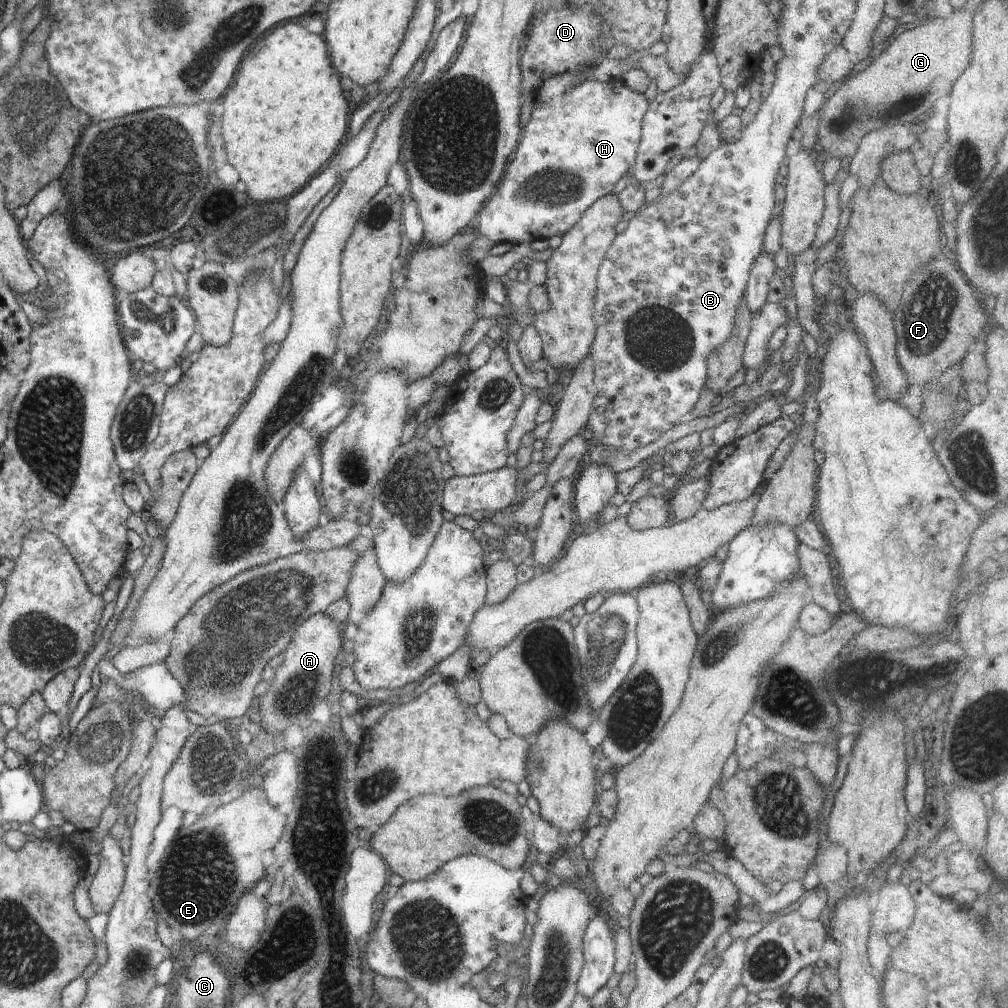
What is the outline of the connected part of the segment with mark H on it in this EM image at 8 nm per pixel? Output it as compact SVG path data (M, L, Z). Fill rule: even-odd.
M610 79L605 83L601 81L584 82L582 86L576 86L570 94L565 97L565 100L561 104L560 108L550 108L548 104L545 104L546 108L540 108L536 112L532 111L532 118L524 132L521 133L521 137L513 152L510 161L507 163L505 171L503 172L503 179L500 181L496 194L488 199L488 204L485 204L478 213L478 234L484 237L488 237L493 244L502 242L512 242L514 245L521 245L524 243L530 243L537 239L548 239L552 236L562 236L565 232L568 232L569 228L572 228L579 220L580 217L598 200L603 196L610 195L614 185L624 176L629 174L634 164L637 148L641 139L641 124L644 118L644 114L648 112L649 103L646 101L646 97L642 93L637 93L631 90L623 80Z

